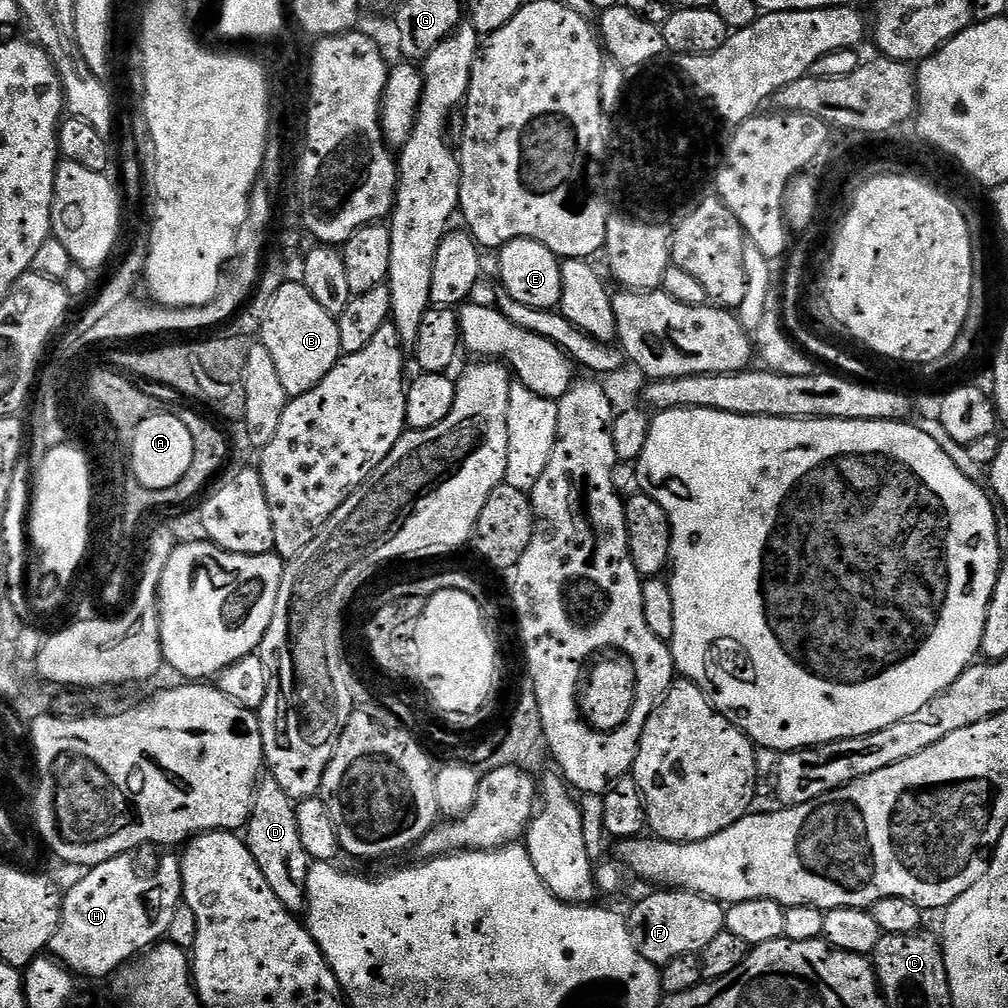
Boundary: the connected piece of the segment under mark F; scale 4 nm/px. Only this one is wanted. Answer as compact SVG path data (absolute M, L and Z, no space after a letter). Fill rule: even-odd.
M652 890L649 896L644 896L632 908L632 913L627 913L630 938L634 938L634 946L642 958L646 958L652 964L663 966L669 964L674 958L694 956L700 953L718 933L725 931L724 913L725 905L719 900L712 900L709 896L703 896L697 892L685 892L683 890Z

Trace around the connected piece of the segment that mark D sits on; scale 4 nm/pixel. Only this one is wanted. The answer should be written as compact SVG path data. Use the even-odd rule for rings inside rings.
M261 779L254 792L246 839L248 849L254 854L254 862L258 862L258 870L262 870L262 878L266 878L266 882L270 882L270 890L278 894L278 902L282 902L288 912L300 914L308 907L308 875L313 861L306 854L306 846L302 846L296 806L297 801L292 800L276 780Z

